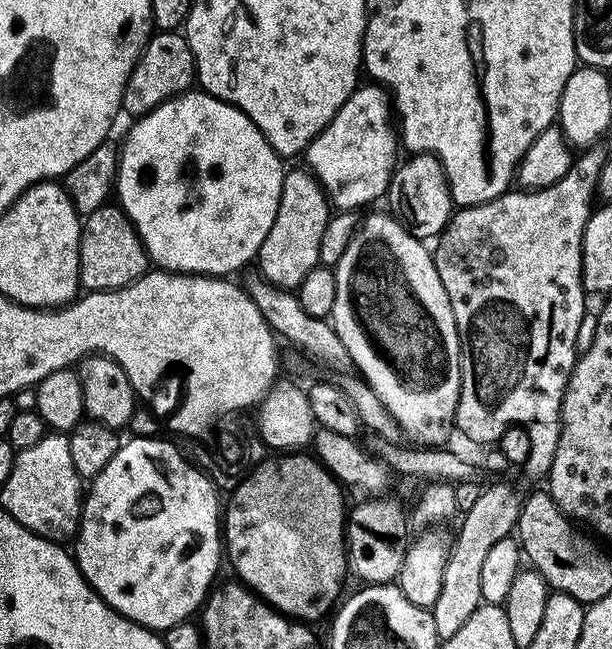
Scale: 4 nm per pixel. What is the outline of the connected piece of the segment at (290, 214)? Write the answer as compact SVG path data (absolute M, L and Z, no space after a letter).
M307 170L285 171L282 194L278 202L278 214L274 214L274 226L266 234L258 257L259 275L274 286L285 290L299 289L300 284L320 264L318 245L330 215L330 201L320 181Z

